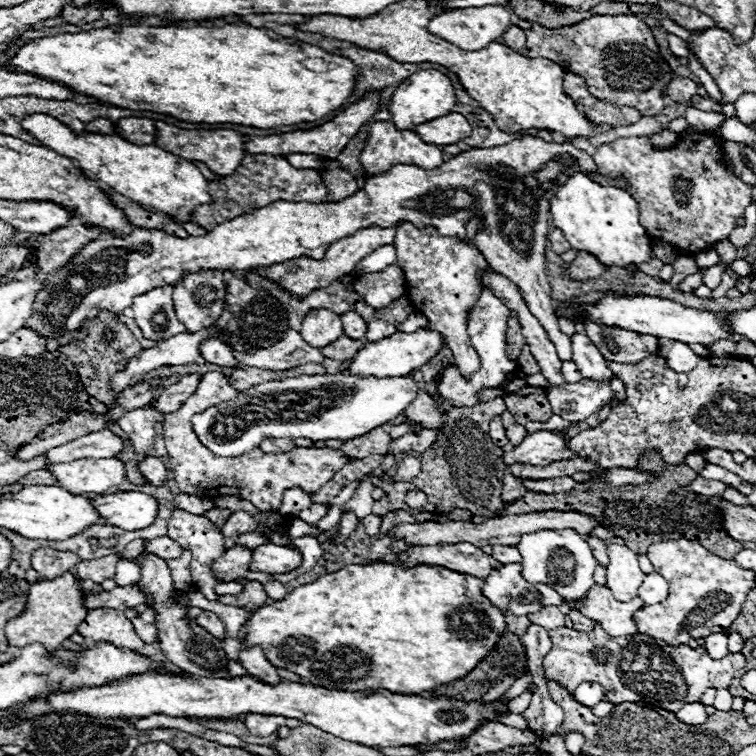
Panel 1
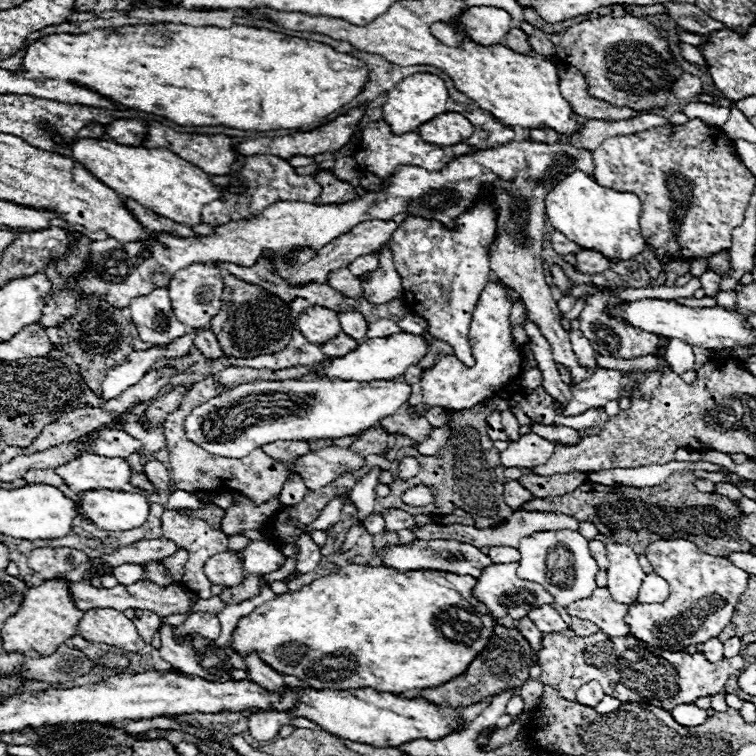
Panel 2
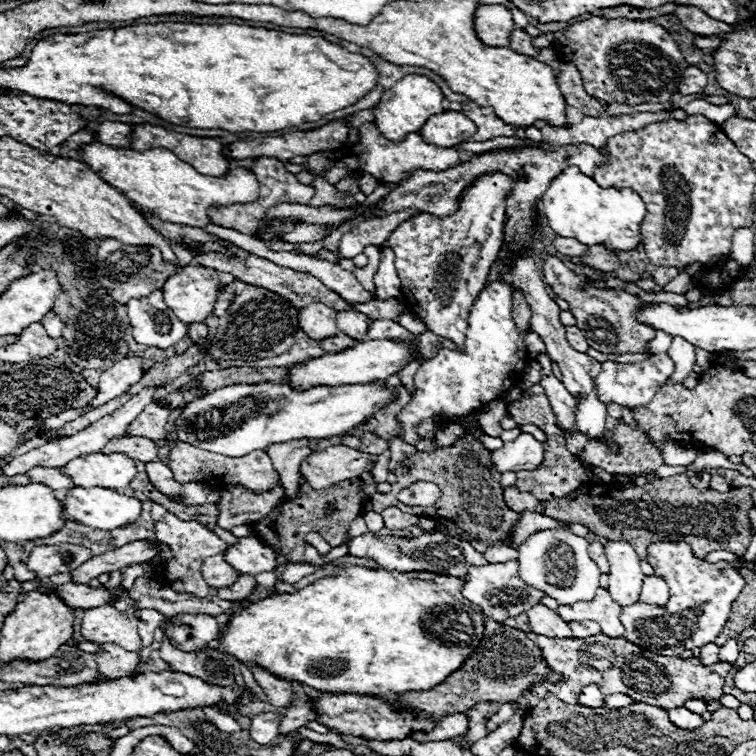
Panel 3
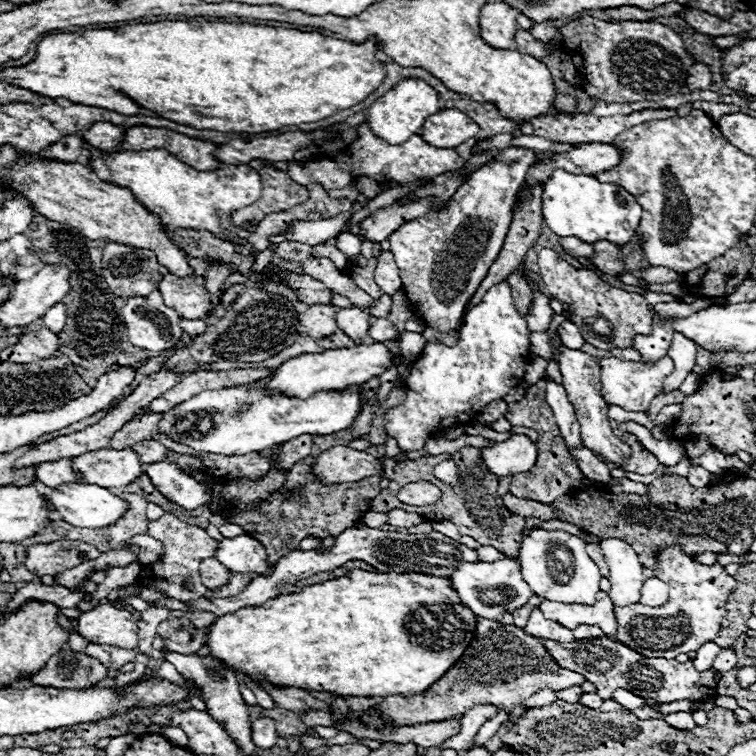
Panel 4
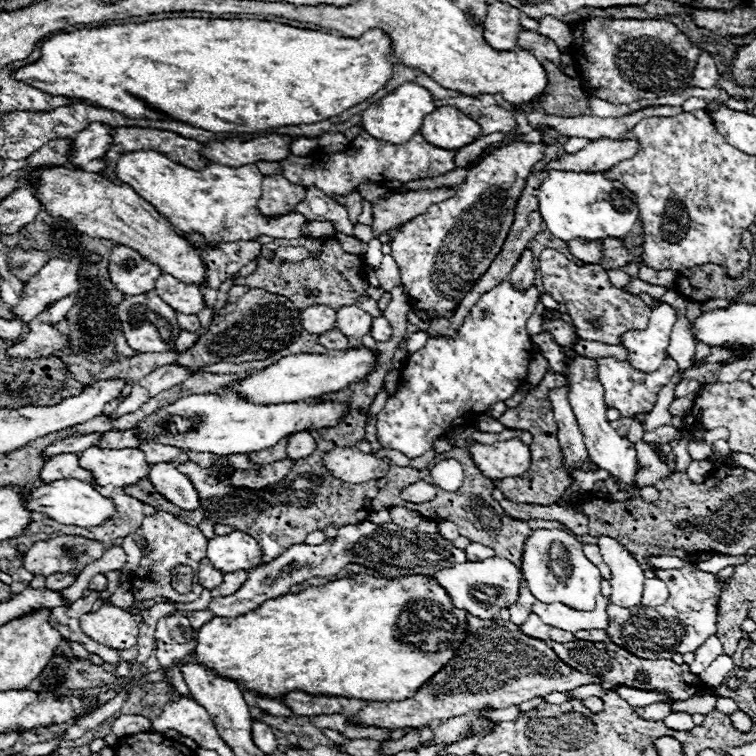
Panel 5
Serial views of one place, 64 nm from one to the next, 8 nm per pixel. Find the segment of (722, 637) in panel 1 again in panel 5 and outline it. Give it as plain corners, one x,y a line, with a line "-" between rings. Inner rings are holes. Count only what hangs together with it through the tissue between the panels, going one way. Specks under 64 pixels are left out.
710,636
698,650
696,650
696,660
690,664
692,674
702,674
720,654
724,654
722,644
718,636

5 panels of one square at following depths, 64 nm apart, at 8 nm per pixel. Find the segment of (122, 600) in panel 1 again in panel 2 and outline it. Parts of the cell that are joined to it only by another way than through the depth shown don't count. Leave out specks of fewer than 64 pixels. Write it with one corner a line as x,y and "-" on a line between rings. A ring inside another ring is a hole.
138,580
136,584
130,584
130,586
122,586
122,584
116,584
114,588
94,588
90,584
84,584
84,582
72,582
68,586
70,590
70,596
74,600
74,604
80,608
80,610
90,610
92,608
116,608
116,610
126,610
126,608
140,608
140,610
154,610
158,616
170,616
170,614
186,614
188,610
192,612
210,612
210,614
218,614
226,604
222,604
222,600
218,596
212,596
208,600
204,598
196,598
196,600
190,600
190,594
180,588
180,586
166,586
166,590
162,590
160,586
154,586
152,582
146,582
146,580

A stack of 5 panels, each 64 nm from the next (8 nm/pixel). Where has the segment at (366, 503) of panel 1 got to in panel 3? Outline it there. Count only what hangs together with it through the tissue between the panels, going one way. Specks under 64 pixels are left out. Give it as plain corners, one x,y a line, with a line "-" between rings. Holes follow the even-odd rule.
386,450
386,452
382,452
380,456
378,456
378,460
376,460
376,466
374,466
374,470
372,470
372,476
374,476
374,480
376,482
384,482
386,480
386,476
388,476
388,462
390,462
390,452

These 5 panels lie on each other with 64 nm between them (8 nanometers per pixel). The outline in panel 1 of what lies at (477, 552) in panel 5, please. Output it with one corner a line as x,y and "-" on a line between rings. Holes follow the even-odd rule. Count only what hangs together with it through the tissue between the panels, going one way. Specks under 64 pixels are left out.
492,546
492,556
498,558
498,562
522,562
522,556
516,546

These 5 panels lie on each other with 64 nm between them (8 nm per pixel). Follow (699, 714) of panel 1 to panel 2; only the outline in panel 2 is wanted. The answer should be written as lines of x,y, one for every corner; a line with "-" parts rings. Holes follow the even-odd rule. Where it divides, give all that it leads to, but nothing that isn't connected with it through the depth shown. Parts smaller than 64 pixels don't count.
682,704
672,710
672,718
682,726
698,726
698,724
706,722
708,716
704,710
696,708
694,704

